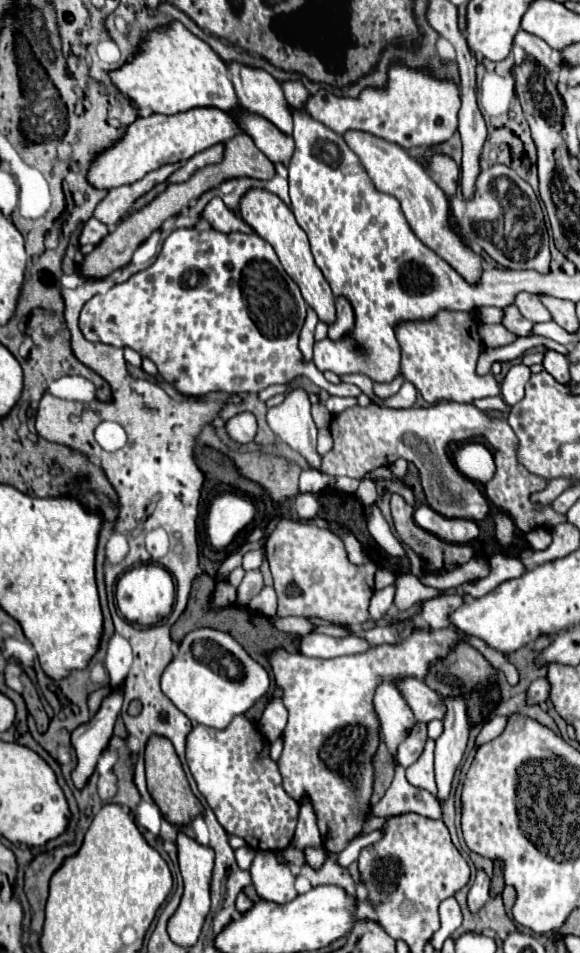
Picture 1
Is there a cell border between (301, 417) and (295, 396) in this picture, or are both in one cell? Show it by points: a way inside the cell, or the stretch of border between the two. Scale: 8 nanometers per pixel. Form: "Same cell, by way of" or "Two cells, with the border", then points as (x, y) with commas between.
Same cell, by way of (302, 413)

